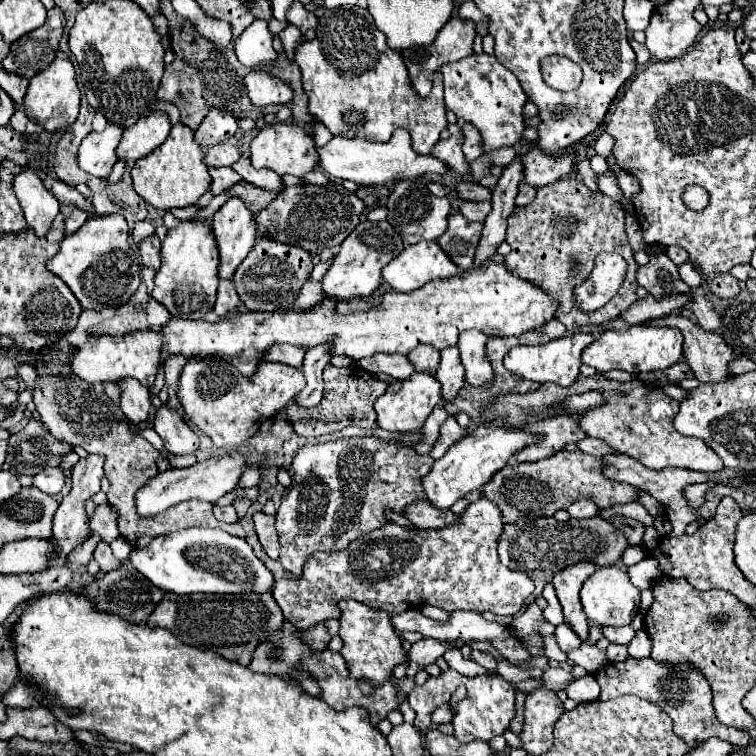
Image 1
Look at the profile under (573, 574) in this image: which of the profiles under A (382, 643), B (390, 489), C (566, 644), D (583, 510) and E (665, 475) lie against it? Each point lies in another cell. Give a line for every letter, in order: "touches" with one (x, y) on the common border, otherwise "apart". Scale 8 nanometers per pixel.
A: apart
B: apart
C: touches (574, 631)
D: apart
E: apart

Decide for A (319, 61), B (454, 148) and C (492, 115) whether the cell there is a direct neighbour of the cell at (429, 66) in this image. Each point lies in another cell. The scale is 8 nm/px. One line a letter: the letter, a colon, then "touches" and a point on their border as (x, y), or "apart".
A: touches (411, 81)
B: apart
C: touches (455, 60)

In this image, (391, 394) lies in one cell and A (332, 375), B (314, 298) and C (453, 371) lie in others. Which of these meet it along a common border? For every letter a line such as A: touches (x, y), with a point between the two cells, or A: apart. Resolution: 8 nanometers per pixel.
A: touches (375, 402)
B: apart
C: touches (440, 386)

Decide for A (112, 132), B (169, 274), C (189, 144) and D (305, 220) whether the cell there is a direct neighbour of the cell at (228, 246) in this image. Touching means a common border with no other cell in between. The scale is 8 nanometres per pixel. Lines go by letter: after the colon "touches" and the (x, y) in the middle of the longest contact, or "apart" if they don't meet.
A: apart
B: touches (217, 248)
C: apart
D: touches (256, 223)

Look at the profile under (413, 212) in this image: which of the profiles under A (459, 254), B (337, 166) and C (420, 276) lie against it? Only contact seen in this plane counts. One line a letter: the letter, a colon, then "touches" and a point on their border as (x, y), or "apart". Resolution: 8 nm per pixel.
A: touches (446, 226)
B: touches (411, 178)
C: touches (420, 240)

